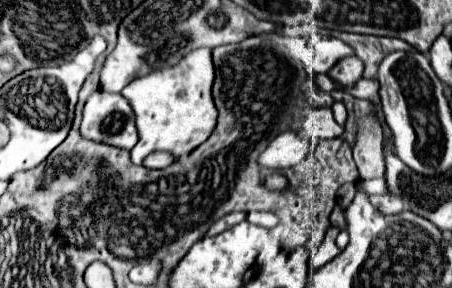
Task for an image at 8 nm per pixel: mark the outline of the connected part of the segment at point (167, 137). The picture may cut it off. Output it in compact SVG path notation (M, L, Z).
M200 48L196 52L190 52L170 68L156 70L148 76L132 80L122 90L122 96L128 100L136 116L138 144L132 148L134 164L142 164L142 160L154 150L164 150L170 152L174 158L180 158L182 154L190 154L196 146L210 138L218 118L218 110L210 94L212 82L212 50Z

